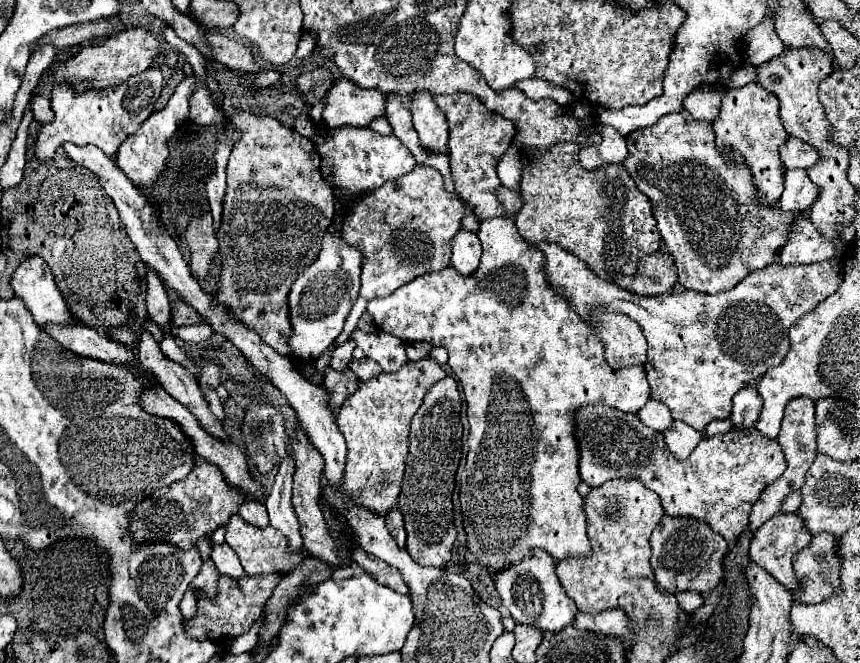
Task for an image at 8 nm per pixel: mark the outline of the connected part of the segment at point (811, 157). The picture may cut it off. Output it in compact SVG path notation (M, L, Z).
M788 138L788 142L784 146L780 146L780 158L784 162L786 168L810 168L820 160L820 154L814 146L810 146L804 140L798 138Z

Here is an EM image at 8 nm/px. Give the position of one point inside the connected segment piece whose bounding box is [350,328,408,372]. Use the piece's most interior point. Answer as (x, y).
(384, 348)

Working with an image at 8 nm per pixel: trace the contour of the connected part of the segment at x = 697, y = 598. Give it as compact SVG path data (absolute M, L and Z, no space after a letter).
M680 592L680 594L676 594L676 598L678 598L678 604L682 606L682 610L686 610L688 614L696 612L704 604L704 598L696 592Z

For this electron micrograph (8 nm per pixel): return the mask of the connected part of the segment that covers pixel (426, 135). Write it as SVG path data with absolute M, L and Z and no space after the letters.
M424 90L414 92L410 110L422 146L430 152L444 152L448 144L448 120L436 106L434 96Z

